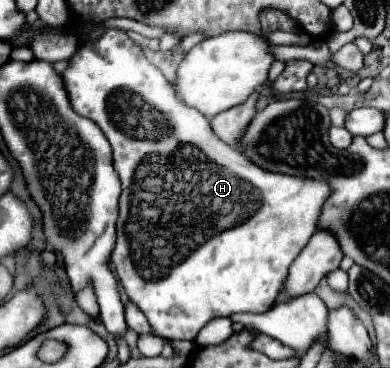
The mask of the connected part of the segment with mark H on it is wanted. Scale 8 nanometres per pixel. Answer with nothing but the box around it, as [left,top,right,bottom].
[62,30,332,341]

